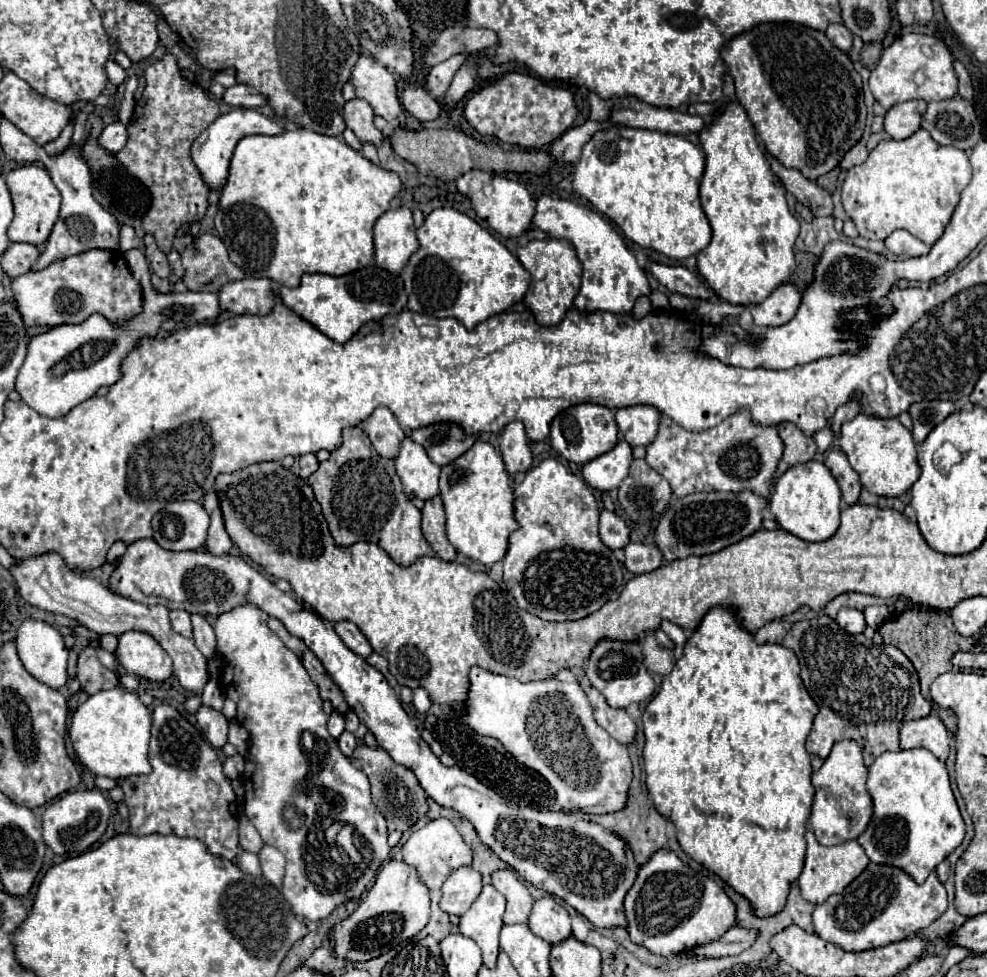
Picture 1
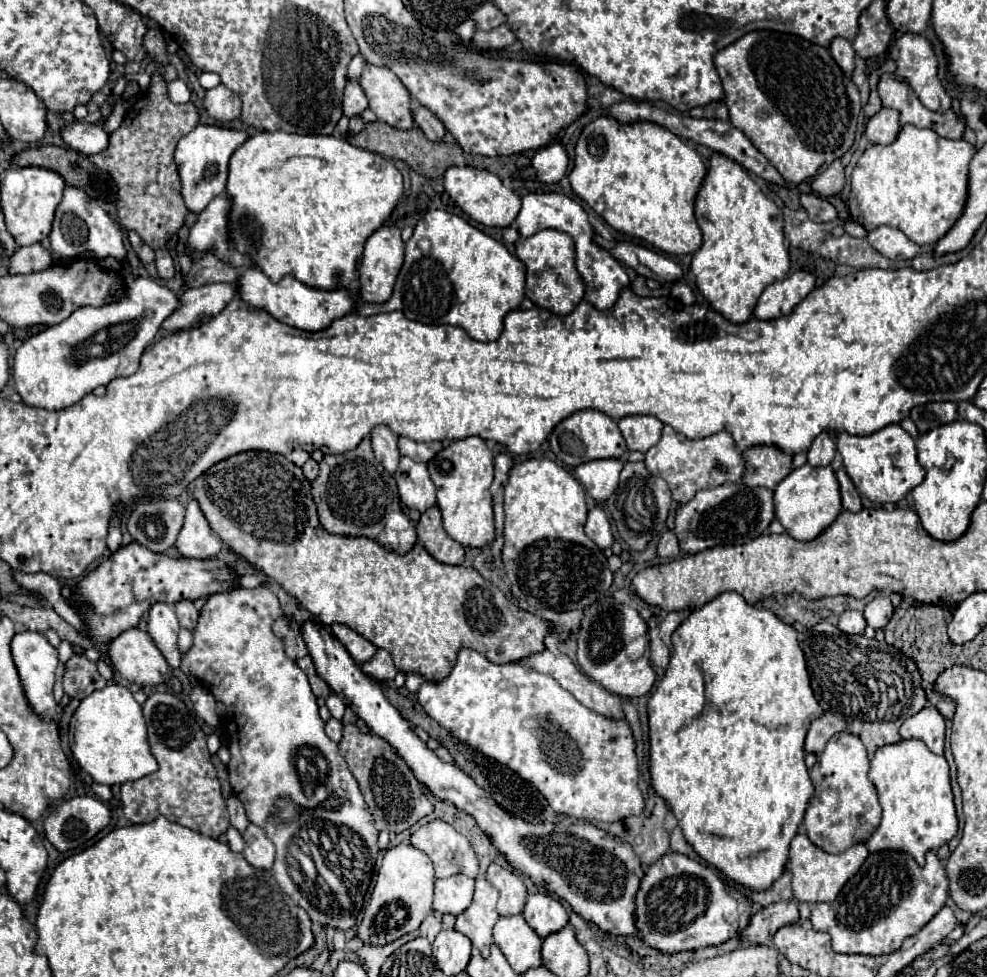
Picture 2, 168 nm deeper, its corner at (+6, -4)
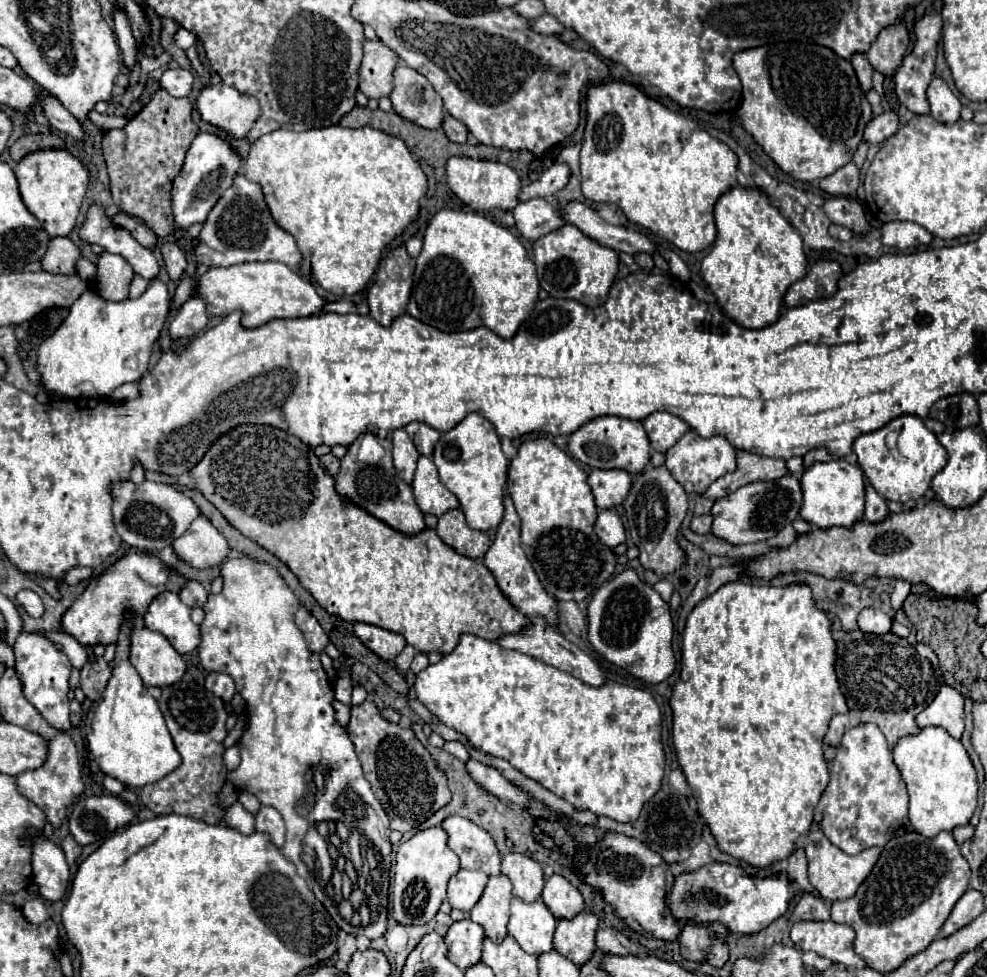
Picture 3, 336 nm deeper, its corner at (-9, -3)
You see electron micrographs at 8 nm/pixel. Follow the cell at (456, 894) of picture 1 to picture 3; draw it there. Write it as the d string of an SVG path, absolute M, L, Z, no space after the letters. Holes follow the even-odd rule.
M458 870L448 882L448 902L452 908L470 912L480 900L488 876L480 870Z

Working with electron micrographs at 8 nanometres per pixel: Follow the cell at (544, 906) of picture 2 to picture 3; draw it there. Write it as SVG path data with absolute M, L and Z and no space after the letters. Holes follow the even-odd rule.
M552 874L546 880L542 900L556 918L574 918L584 910L582 894L570 884L570 880L560 874Z

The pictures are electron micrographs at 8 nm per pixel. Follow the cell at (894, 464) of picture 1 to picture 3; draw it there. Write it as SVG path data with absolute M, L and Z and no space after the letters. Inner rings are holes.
M906 414L900 418L890 420L884 428L862 434L860 438L856 438L854 442L854 452L858 454L858 464L864 470L868 482L876 488L876 492L880 496L884 496L886 500L894 500L894 502L908 502L908 500L918 500L932 484L932 478L936 476L936 472L940 472L940 468L944 468L944 464L948 462L948 452L946 448L938 442L934 432L924 432L926 426L918 416ZM896 430L898 432L898 440L896 446L900 448L900 454L908 460L898 462L892 458L892 454L888 452L886 444L884 444L884 436Z

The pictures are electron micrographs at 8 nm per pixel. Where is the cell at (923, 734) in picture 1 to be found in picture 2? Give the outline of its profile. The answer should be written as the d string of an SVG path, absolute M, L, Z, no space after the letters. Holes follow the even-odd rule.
M925 707L913 717L905 719L901 725L903 739L919 739L923 741L931 753L941 755L945 743L945 719L935 707Z

